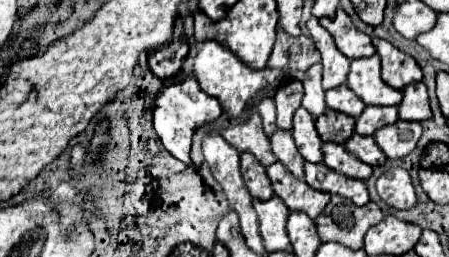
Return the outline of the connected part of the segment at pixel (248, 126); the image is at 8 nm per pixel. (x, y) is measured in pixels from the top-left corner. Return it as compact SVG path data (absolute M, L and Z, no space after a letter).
M253 113L245 123L229 127L225 131L221 131L221 135L229 141L229 145L233 145L237 151L249 151L253 153L261 165L273 165L277 161L277 157L271 151L271 143L269 137L263 133L261 127L261 117L257 113Z

